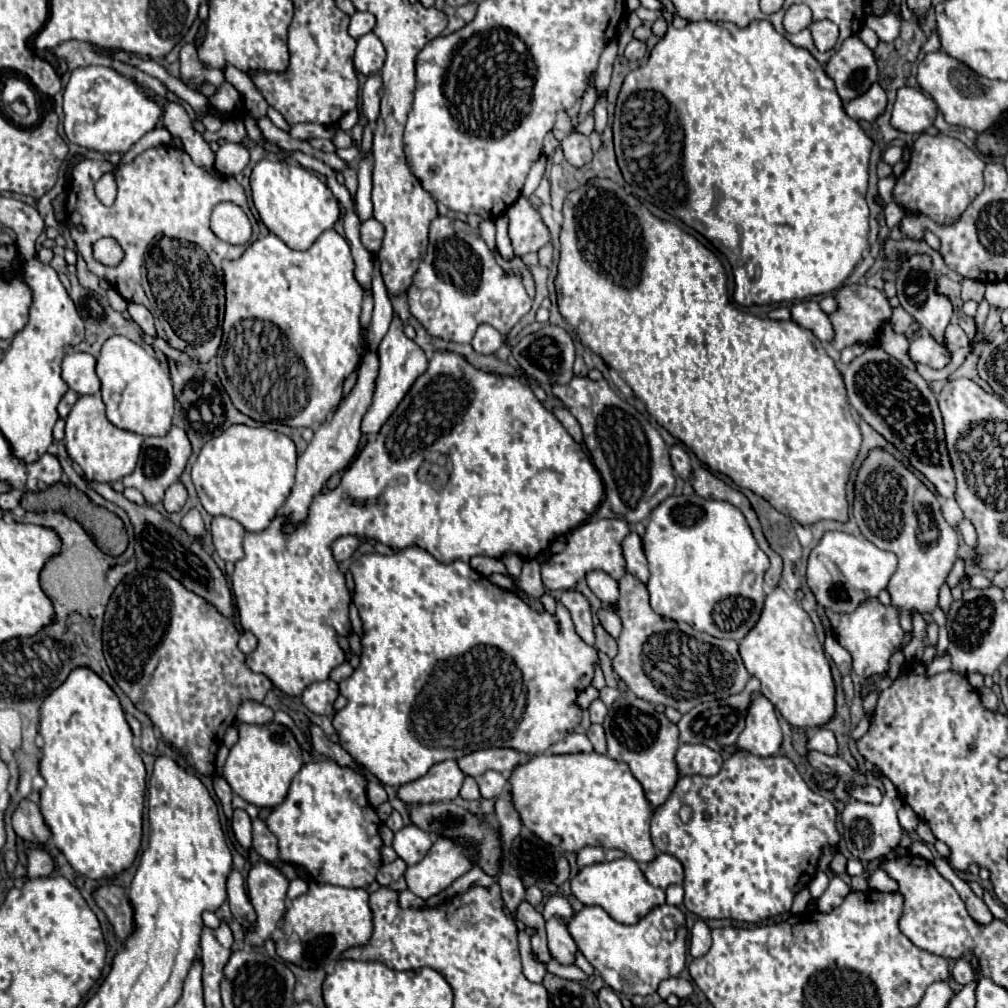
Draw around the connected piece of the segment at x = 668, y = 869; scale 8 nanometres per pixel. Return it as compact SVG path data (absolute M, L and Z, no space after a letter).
M657 854L657 858L647 864L645 878L649 884L659 888L667 888L669 884L683 884L683 864L669 854Z

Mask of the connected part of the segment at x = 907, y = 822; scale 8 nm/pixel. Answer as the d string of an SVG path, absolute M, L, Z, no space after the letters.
M907 804L899 810L899 816L901 816L899 820L901 820L901 824L903 824L905 830L911 830L913 832L917 828L919 817L915 816L915 812Z

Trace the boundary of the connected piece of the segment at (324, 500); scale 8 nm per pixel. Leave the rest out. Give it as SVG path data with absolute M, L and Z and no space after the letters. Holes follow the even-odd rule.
M435 350L427 370L415 380L397 410L389 416L381 434L369 436L353 464L345 470L341 484L327 494L315 496L309 518L299 530L283 534L283 518L277 516L263 532L245 534L245 558L235 562L231 590L241 626L259 638L259 646L247 658L247 664L253 672L265 674L285 694L301 696L309 684L327 680L329 672L345 662L337 634L349 636L351 630L347 616L349 592L329 550L337 536L363 536L383 542L393 550L417 544L441 562L467 562L479 554L489 558L517 554L523 560L531 560L543 552L553 538L571 532L591 518L601 498L603 482L589 462L589 456L581 444L569 436L555 414L537 400L531 386L507 374L477 370L461 354ZM417 470L419 478L421 474L431 474L431 482L447 480L447 484L437 492L425 484L425 478L417 478Z

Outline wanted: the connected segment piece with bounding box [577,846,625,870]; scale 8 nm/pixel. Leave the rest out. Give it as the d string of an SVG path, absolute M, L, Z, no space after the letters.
M585 846L577 852L577 866L581 870L583 866L595 864L595 862L609 862L609 860L617 860L623 856L625 854L621 850L603 850L603 848L595 848L595 846Z

